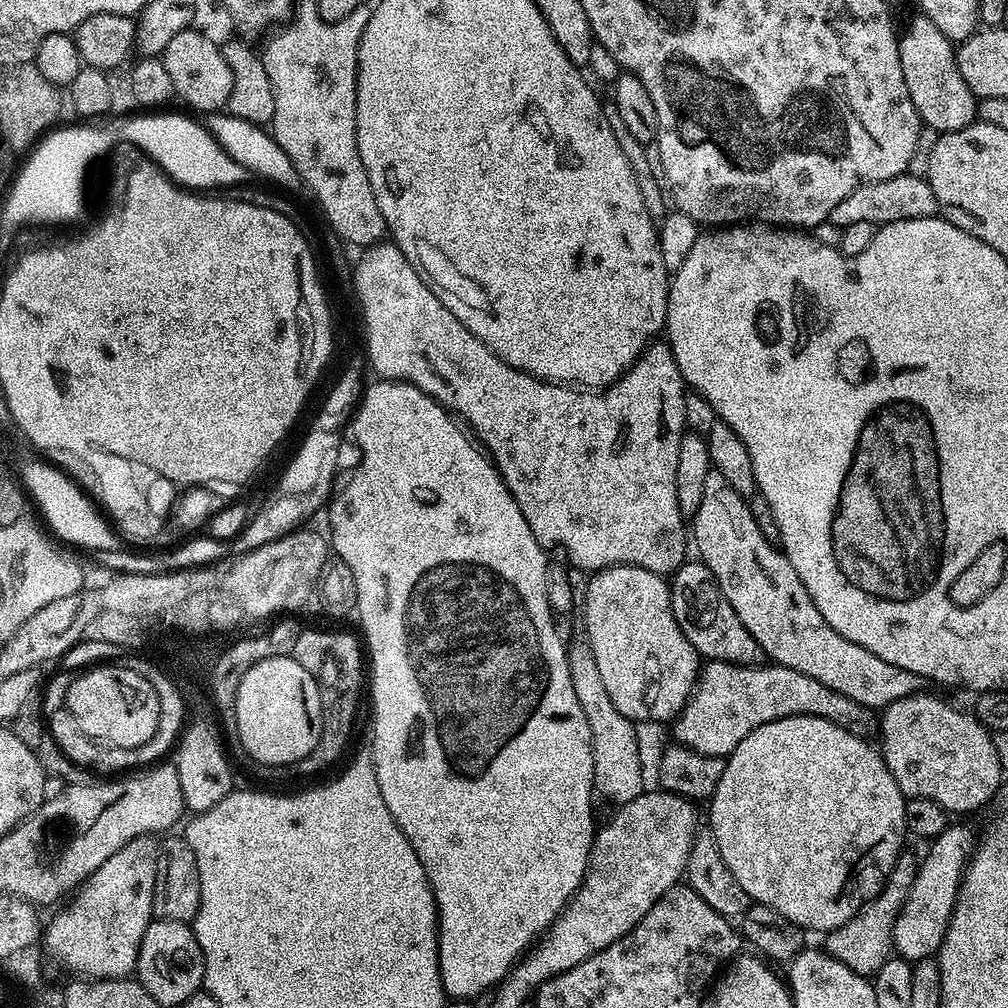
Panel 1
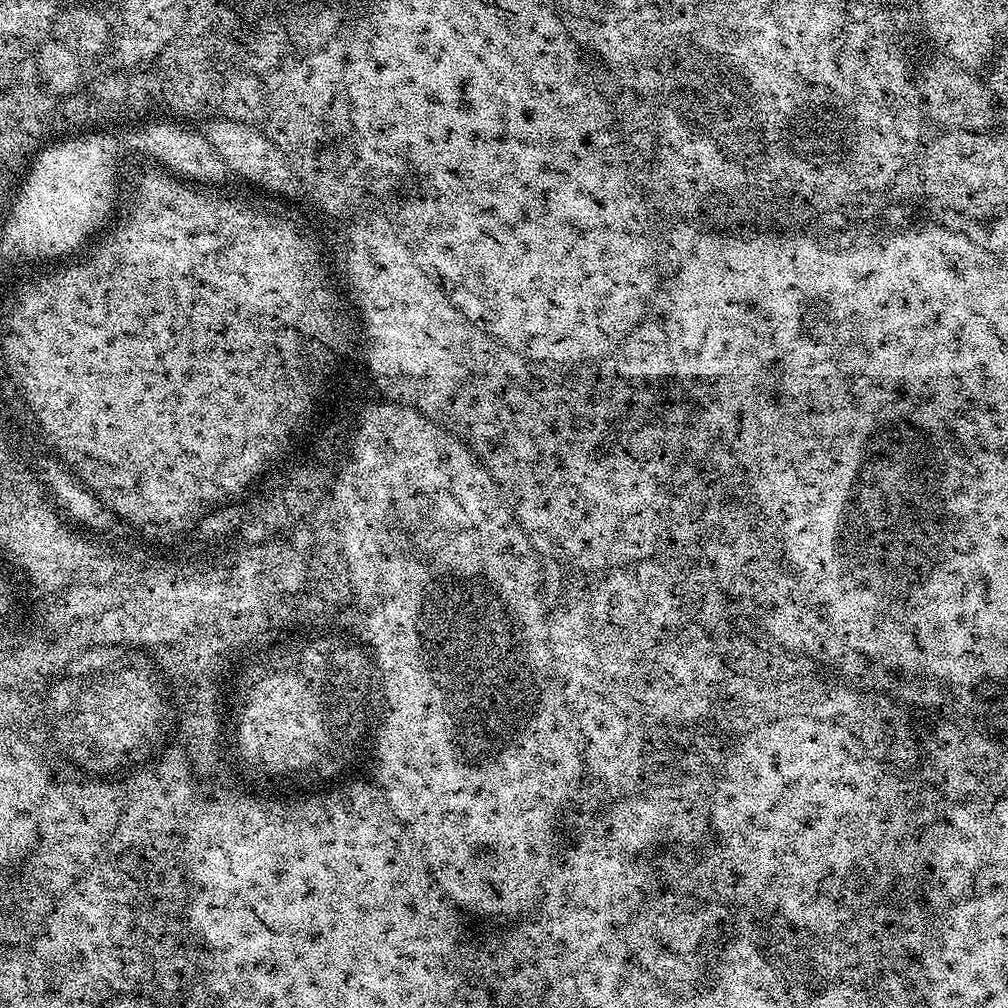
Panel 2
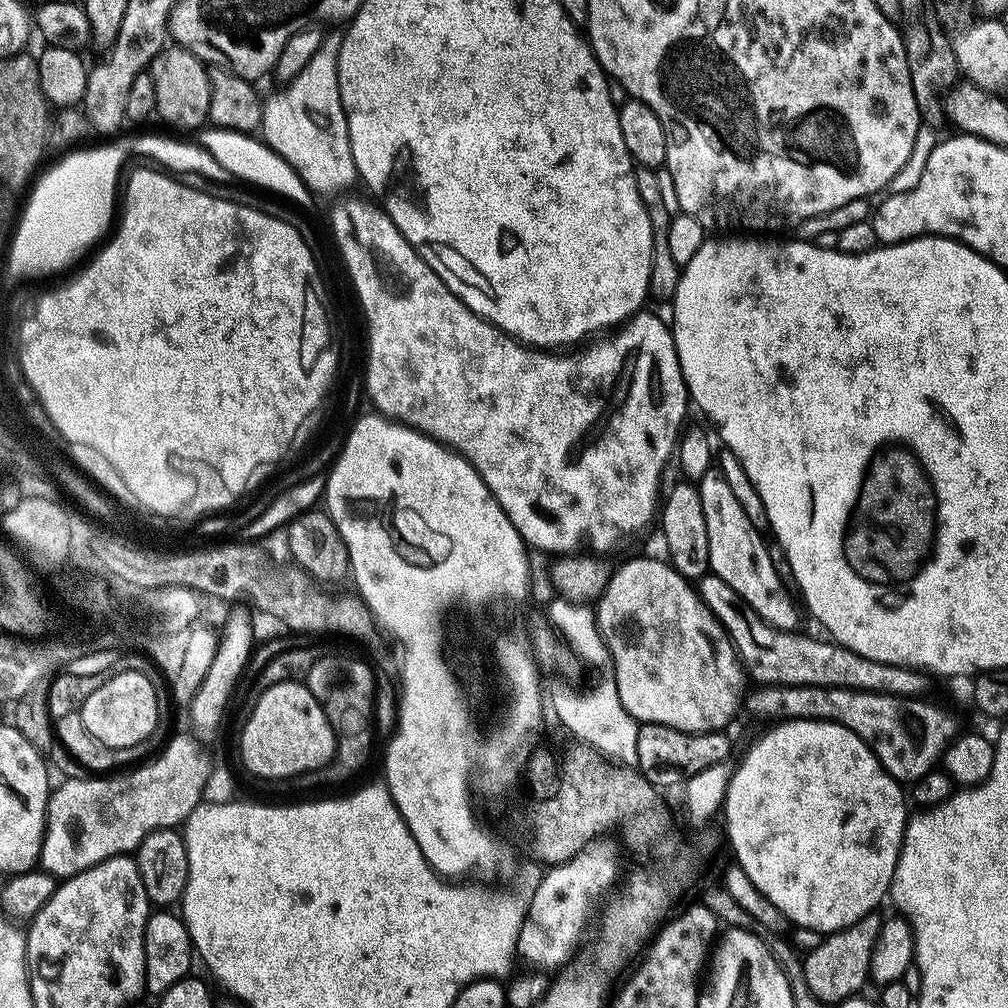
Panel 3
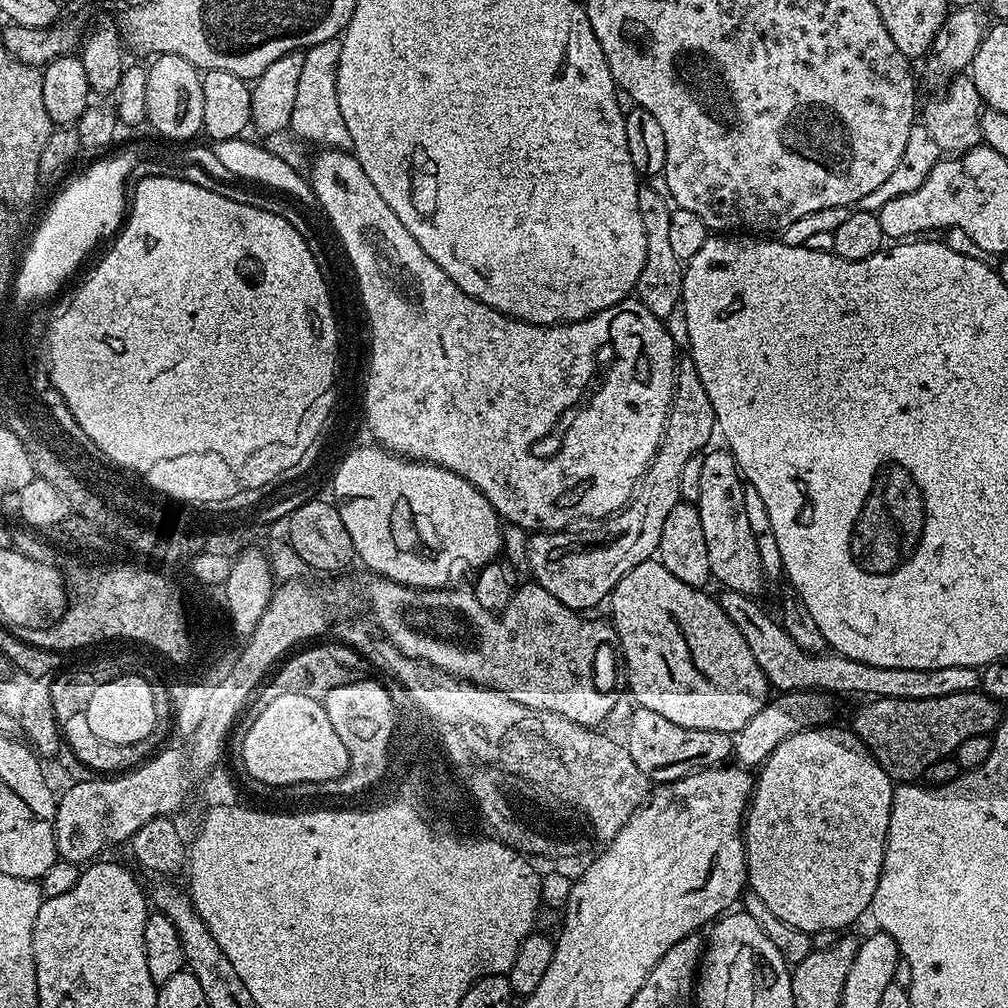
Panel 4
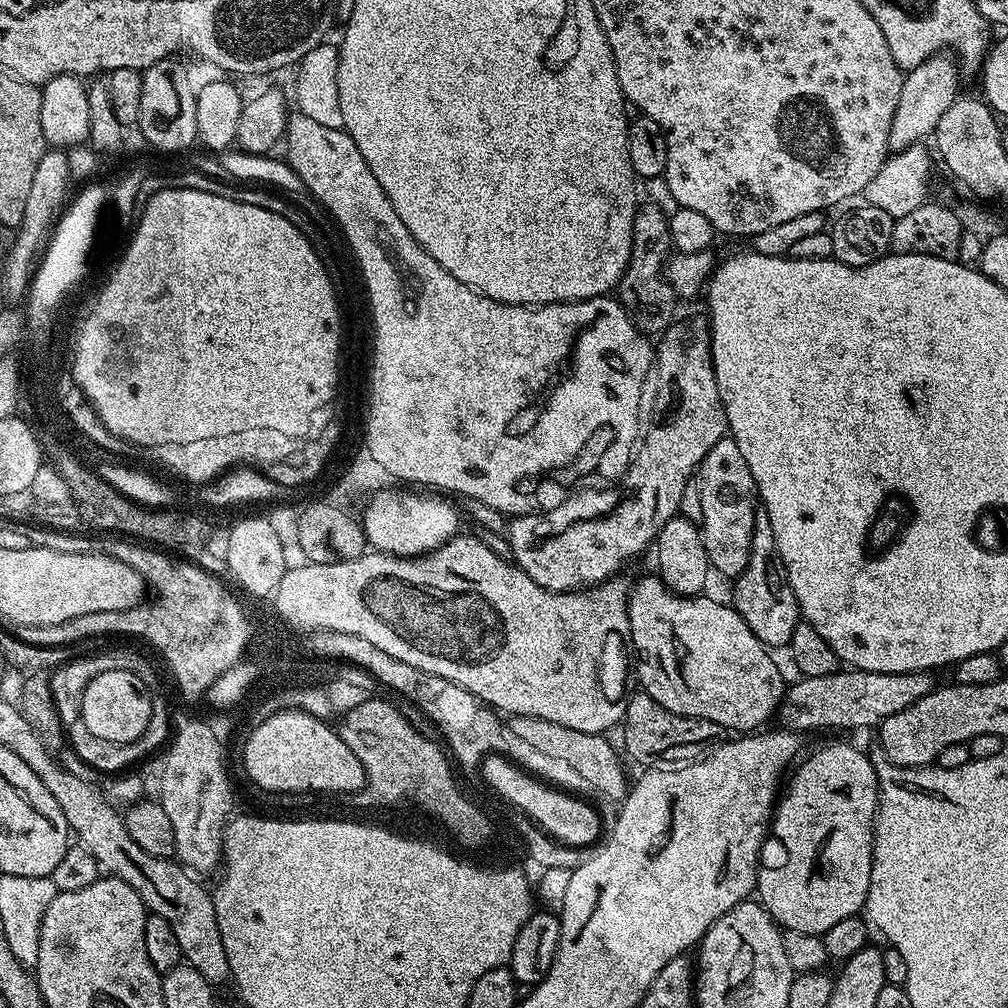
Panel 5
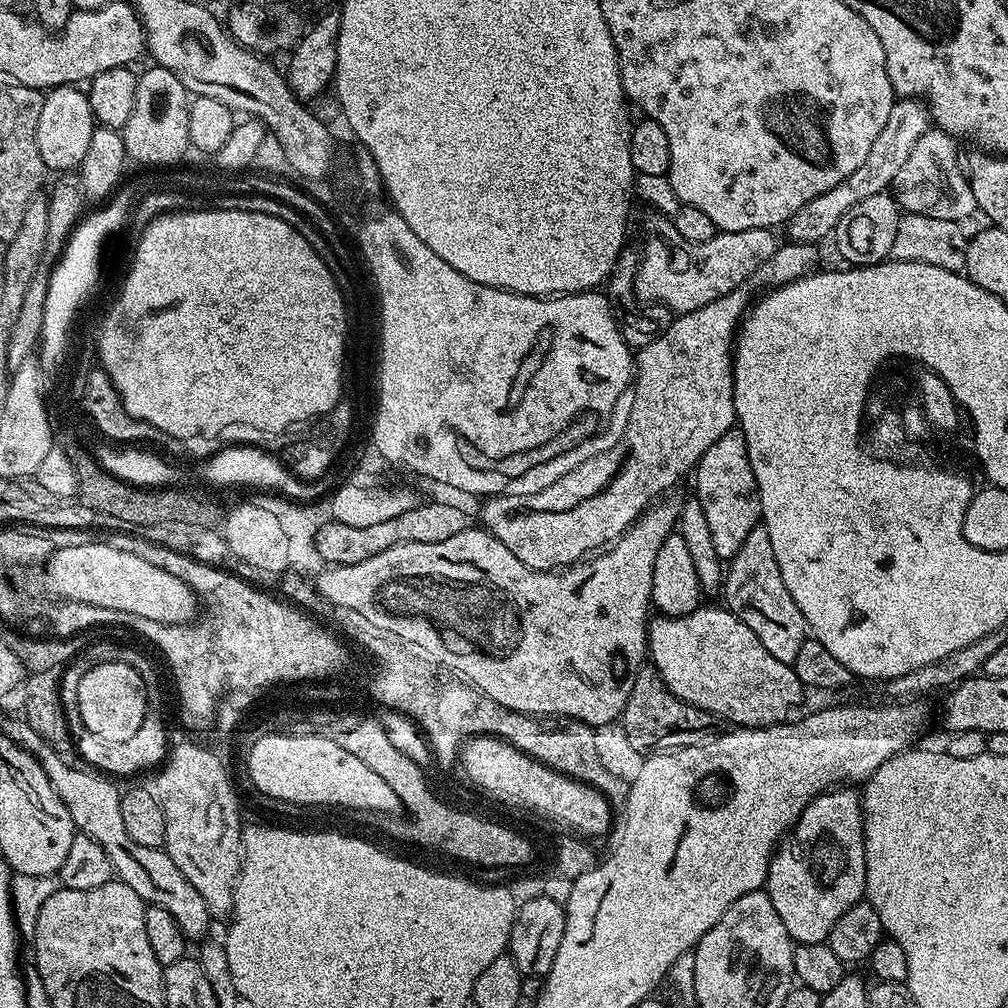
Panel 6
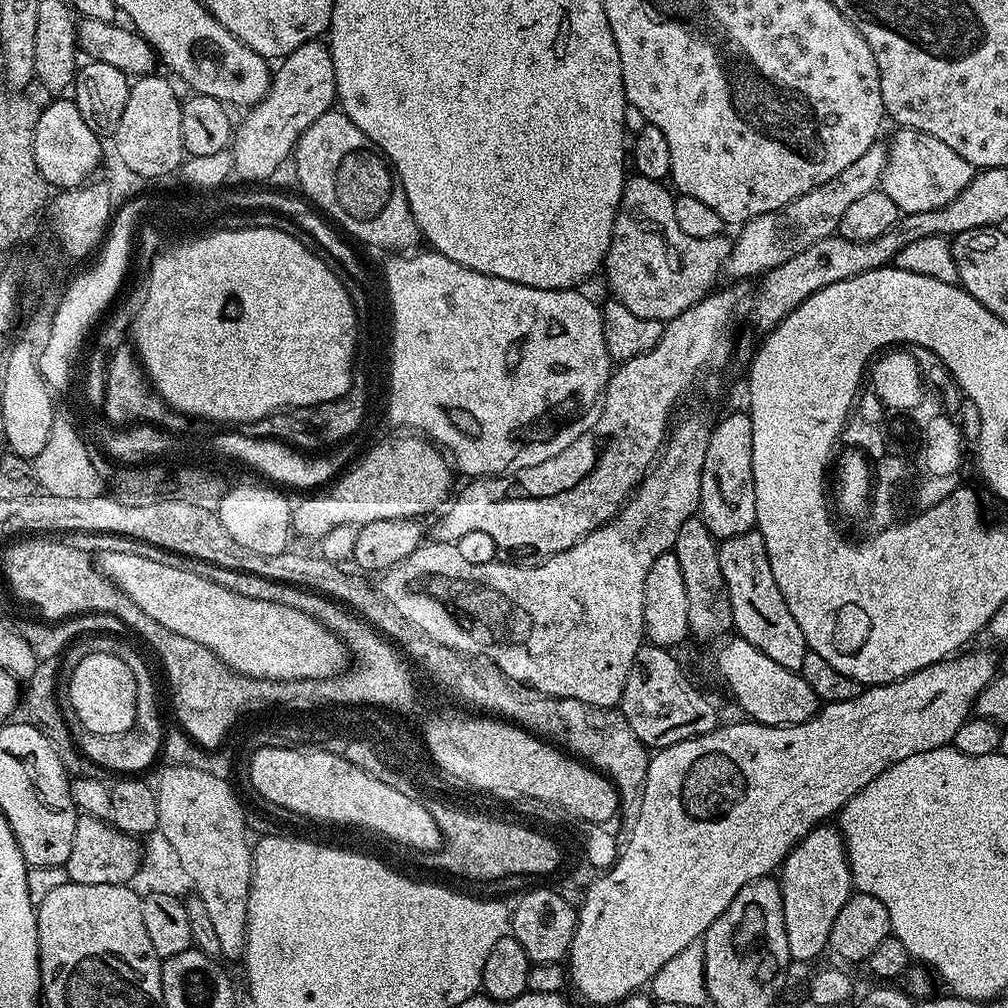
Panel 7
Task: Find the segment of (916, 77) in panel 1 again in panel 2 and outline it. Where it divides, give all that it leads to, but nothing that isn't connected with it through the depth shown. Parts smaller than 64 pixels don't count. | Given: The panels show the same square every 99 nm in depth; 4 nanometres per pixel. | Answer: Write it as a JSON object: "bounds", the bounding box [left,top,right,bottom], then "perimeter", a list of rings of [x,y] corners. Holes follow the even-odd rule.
{"bounds":[918,54,998,132],"perimeter":[[[937,54],[924,69],[918,72],[920,99],[927,119],[941,129],[954,132],[987,132],[998,120],[998,101],[971,68],[963,68],[950,57]]]}

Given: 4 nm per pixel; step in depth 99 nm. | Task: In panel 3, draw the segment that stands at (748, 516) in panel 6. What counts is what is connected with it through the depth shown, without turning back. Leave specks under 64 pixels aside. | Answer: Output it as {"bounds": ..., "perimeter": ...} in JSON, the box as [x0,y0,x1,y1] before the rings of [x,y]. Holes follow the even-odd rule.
{"bounds":[698,466,800,632],"perimeter":[[[713,466],[710,471],[698,481],[700,497],[702,498],[702,514],[706,514],[706,538],[710,542],[711,575],[722,578],[734,594],[738,594],[763,618],[766,623],[783,632],[791,632],[797,627],[800,616],[792,602],[790,590],[782,586],[778,574],[774,574],[774,562],[770,562],[768,544],[763,540],[761,529],[746,518],[746,510],[738,506],[738,498],[734,498],[730,485],[720,472]]]}

